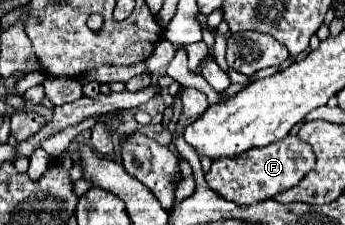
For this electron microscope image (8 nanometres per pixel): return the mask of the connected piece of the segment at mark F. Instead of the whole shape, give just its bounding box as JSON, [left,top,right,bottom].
[205,134,315,206]

